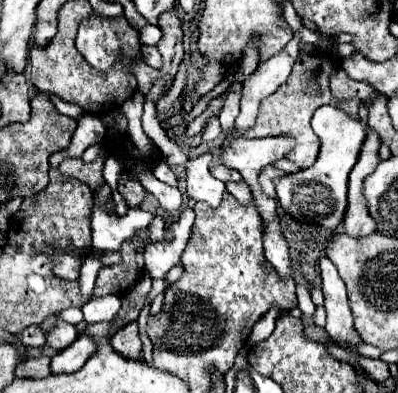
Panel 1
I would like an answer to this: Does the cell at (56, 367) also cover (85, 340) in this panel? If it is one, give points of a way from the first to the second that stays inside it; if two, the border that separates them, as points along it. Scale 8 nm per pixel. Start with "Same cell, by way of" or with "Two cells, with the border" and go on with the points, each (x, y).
Same cell, by way of (71, 355)

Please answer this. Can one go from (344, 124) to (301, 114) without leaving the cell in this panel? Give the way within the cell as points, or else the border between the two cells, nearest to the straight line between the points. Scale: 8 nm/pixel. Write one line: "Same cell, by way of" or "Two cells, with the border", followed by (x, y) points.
Two cells, with the border (317, 159), (320, 141), (311, 125), (314, 112), (323, 105), (332, 104), (332, 106), (337, 106), (340, 110), (345, 110), (349, 115), (358, 116)

